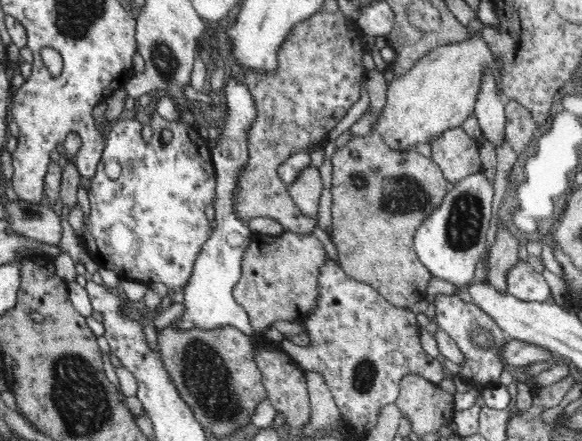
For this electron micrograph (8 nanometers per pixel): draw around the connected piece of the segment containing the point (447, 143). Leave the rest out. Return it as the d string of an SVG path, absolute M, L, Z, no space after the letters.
M462 127L446 131L430 145L434 153L434 163L440 165L444 177L452 185L456 185L458 181L470 181L466 177L484 171L480 165L480 145L472 141Z

